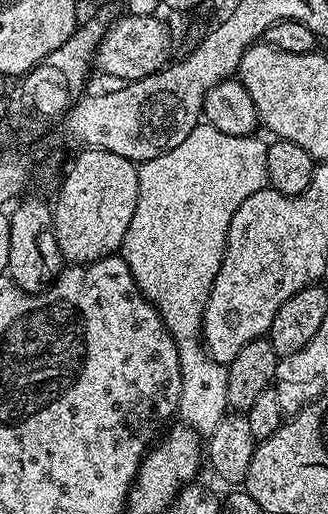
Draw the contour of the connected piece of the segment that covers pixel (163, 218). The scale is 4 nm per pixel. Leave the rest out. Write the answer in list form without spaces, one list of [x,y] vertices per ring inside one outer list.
[[[199,125],[192,129],[192,133],[188,133],[188,137],[184,137],[184,141],[180,141],[180,145],[176,145],[176,149],[168,149],[168,153],[160,153],[160,157],[152,157],[147,163],[141,164],[138,167],[136,213],[132,213],[132,225],[128,225],[128,233],[124,233],[120,248],[122,260],[128,265],[140,293],[154,304],[158,316],[164,321],[178,347],[182,388],[176,415],[186,427],[198,433],[216,429],[216,425],[220,425],[220,421],[228,414],[228,373],[223,364],[207,355],[205,346],[200,342],[202,318],[208,293],[216,273],[220,273],[228,225],[232,225],[236,209],[240,209],[240,205],[244,205],[252,193],[267,186],[268,143],[258,138],[257,134],[220,133],[220,129],[215,127]]]

